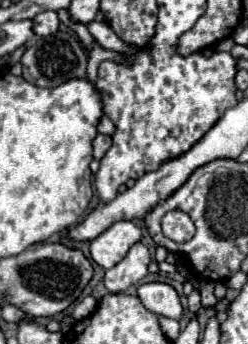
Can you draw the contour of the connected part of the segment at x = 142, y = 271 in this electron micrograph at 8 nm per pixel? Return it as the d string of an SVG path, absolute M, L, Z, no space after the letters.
M137 242L135 246L131 246L127 256L117 266L105 272L105 278L103 278L105 288L115 294L125 292L129 286L137 284L147 274L149 262L151 262L151 256L149 256L147 246Z

